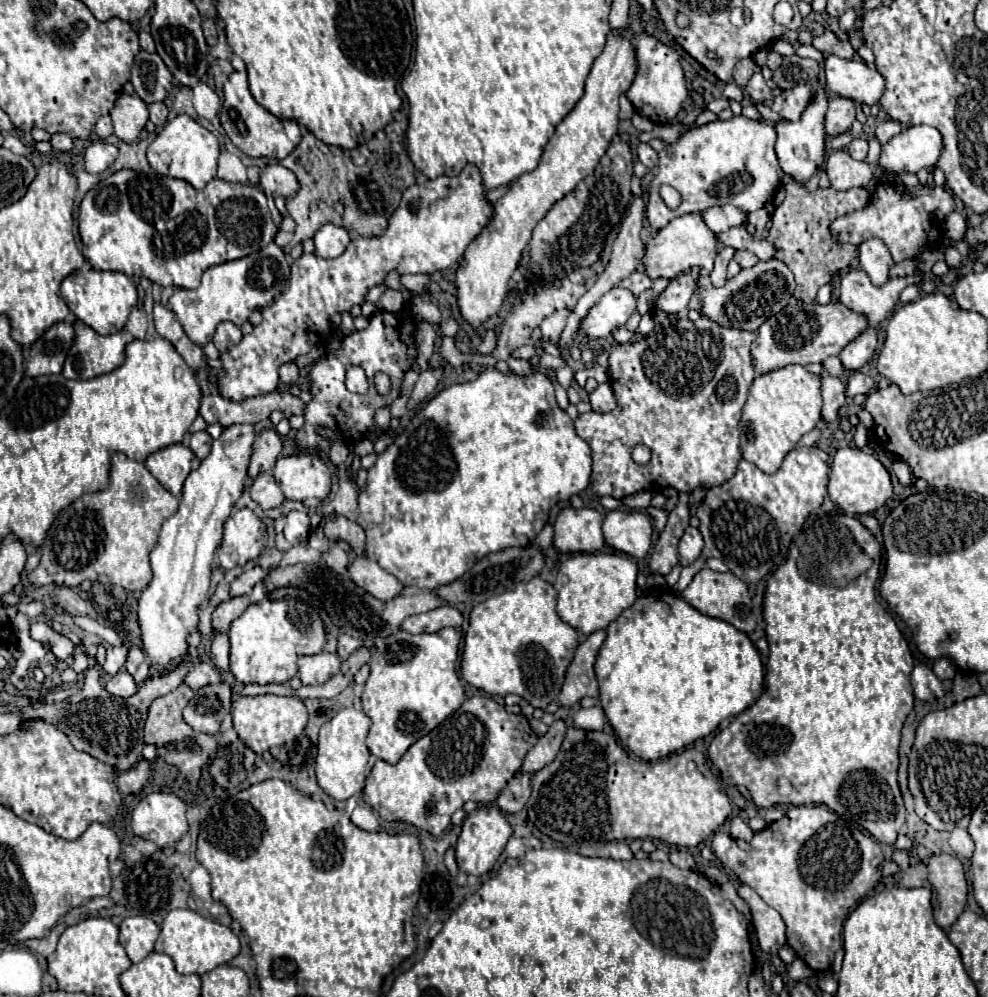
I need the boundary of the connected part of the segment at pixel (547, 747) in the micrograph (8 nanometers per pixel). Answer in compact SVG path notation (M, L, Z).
M564 718L552 722L552 726L548 728L548 732L546 732L546 734L536 742L536 746L526 754L524 764L522 764L520 770L524 770L524 772L538 772L538 770L544 768L546 764L550 764L550 762L556 758L556 754L558 754L558 750L560 750L560 746L562 746L566 728L568 728L568 724L566 724Z

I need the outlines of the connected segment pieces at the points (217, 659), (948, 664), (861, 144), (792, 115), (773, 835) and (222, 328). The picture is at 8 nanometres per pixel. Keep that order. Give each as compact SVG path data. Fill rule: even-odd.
M228 634L214 636L212 646L210 646L210 660L216 666L216 670L220 670L220 672L228 670L228 648L230 648Z
M938 658L934 662L934 674L940 678L940 680L952 680L954 674L956 674L956 664L948 658Z
M854 138L854 140L848 144L848 154L850 154L854 160L864 160L866 154L868 154L868 142L862 140L862 138Z
M810 84L794 86L792 90L784 90L774 98L772 110L778 112L784 120L796 122L804 114L812 98L814 98L814 88Z
M824 804L788 808L782 820L768 824L764 830L752 836L750 852L740 850L736 840L724 830L718 830L714 834L712 850L726 868L736 872L742 884L752 886L752 890L756 890L764 898L764 902L768 902L768 906L780 912L786 924L788 946L812 970L822 970L822 972L830 970L836 950L842 948L842 924L846 916L882 880L880 864L884 862L884 856L880 844L870 834L864 834L858 826L846 822Z
M222 322L222 324L216 328L216 334L214 334L214 338L212 338L212 342L216 344L216 348L218 348L220 352L226 352L228 348L236 346L240 340L242 340L242 332L240 332L240 328L238 328L236 324L232 324L232 322Z

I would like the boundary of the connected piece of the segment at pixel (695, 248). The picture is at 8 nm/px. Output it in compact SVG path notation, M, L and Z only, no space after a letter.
M686 214L680 218L674 218L672 222L668 222L668 226L660 228L656 232L656 236L648 238L644 242L644 256L642 256L642 268L644 274L652 280L656 278L676 278L680 272L686 272L694 266L704 268L708 266L714 256L716 256L716 234L712 230L708 230L708 226L704 226L704 220L700 218L700 214Z

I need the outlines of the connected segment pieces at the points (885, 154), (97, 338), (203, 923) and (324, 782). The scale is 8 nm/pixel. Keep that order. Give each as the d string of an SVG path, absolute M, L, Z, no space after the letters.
M926 124L910 126L882 146L880 166L894 172L918 172L926 166L934 168L944 150L942 134Z
M76 320L72 326L74 326L76 336L74 336L74 342L72 342L68 354L66 354L66 362L64 362L64 370L62 370L64 378L88 380L88 378L112 372L114 368L118 368L124 362L124 358L126 358L126 346L134 340L134 336L130 332L126 332L126 330L102 336L102 334L94 332L90 326L82 324L80 320Z
M184 908L168 912L160 926L160 936L156 940L154 950L168 954L176 964L176 972L202 976L204 972L210 972L216 966L230 962L240 952L240 942L228 926L210 918L202 918L198 912Z
M356 708L340 710L330 722L320 728L318 754L316 754L316 778L318 786L334 800L348 800L352 794L362 790L362 778L366 776L366 766L370 750L366 748L366 734L370 728L370 718Z

